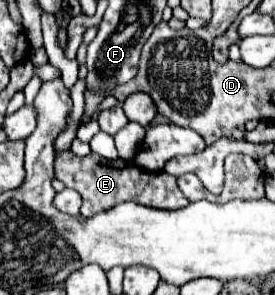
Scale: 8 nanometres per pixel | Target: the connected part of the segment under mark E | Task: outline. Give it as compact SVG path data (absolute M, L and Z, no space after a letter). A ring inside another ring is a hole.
M71 151L59 153L55 159L55 177L59 181L63 181L65 187L81 193L81 197L83 197L81 215L83 217L91 217L99 211L111 209L123 201L135 201L135 203L155 207L155 209L179 209L189 203L183 197L183 193L179 191L173 175L169 175L165 171L163 173L147 173L147 171L141 171L139 167L131 165L131 161L123 161L123 159L111 161L111 159L105 159L97 153L91 153L87 157L77 157Z

